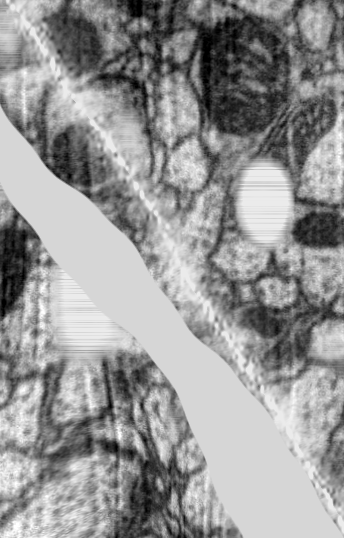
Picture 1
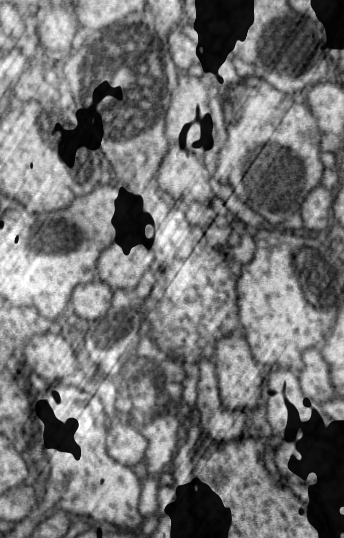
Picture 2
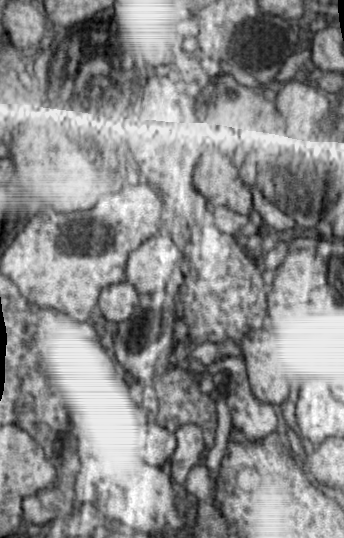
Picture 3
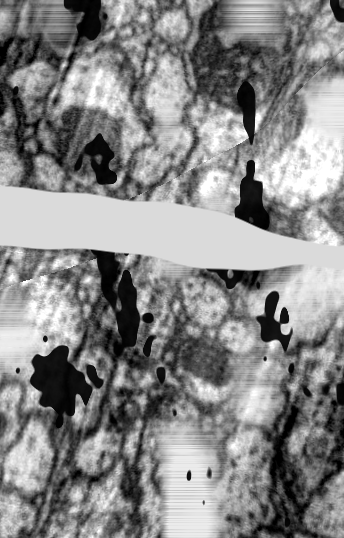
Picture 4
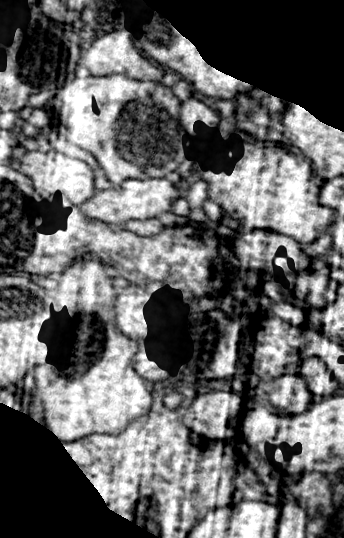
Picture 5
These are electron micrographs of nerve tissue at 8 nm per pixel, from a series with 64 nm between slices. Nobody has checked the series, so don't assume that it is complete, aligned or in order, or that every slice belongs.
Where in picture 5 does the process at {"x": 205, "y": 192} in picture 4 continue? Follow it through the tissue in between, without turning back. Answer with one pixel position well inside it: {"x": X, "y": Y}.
{"x": 89, "y": 385}

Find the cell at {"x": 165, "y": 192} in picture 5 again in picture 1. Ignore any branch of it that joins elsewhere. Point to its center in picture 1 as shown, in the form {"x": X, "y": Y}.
{"x": 186, "y": 168}

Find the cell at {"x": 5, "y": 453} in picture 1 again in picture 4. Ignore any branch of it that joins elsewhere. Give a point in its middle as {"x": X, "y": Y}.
{"x": 8, "y": 517}

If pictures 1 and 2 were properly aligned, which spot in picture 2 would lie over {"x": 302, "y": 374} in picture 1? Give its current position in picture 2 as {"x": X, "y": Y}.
{"x": 73, "y": 385}

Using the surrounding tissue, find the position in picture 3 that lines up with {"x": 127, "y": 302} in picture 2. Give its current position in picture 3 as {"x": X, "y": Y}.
{"x": 156, "y": 304}

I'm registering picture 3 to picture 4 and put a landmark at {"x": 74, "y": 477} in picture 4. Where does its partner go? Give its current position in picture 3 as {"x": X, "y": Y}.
{"x": 277, "y": 430}

